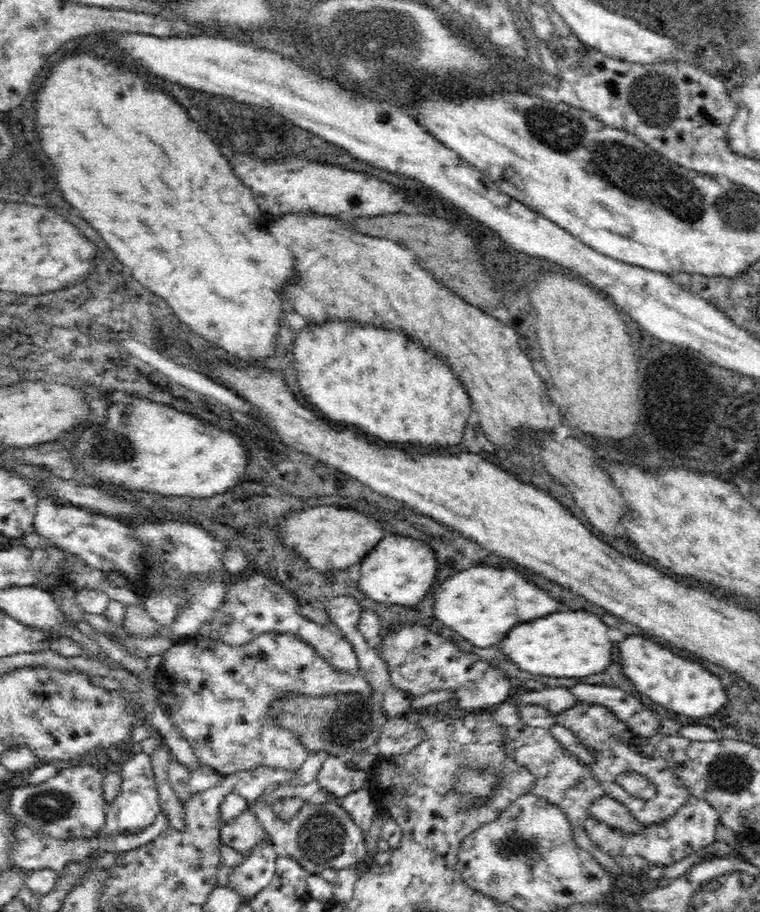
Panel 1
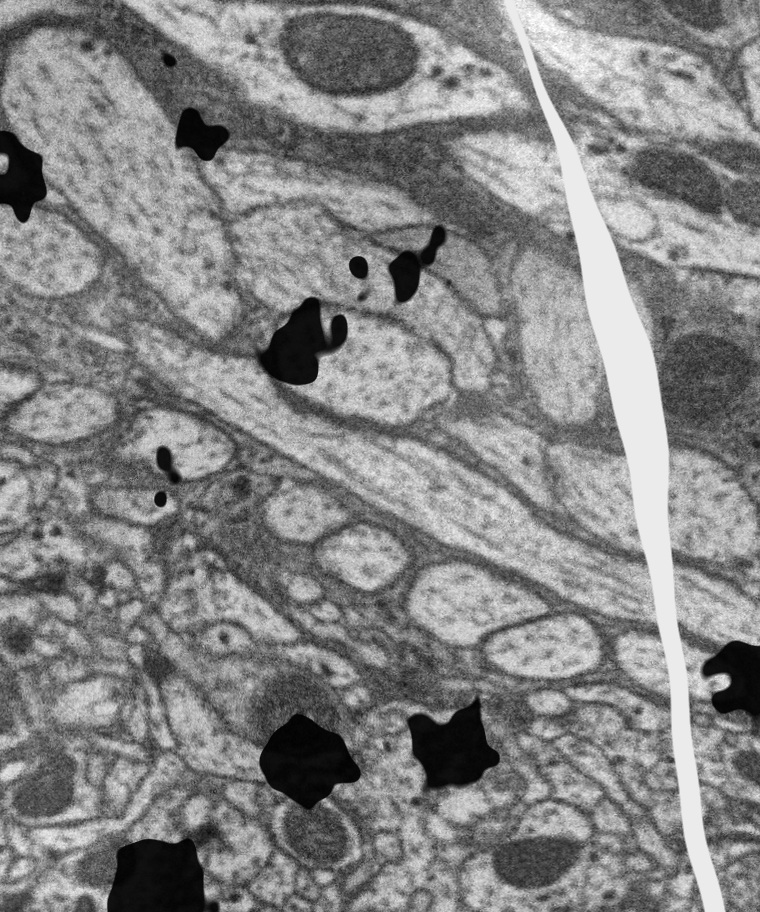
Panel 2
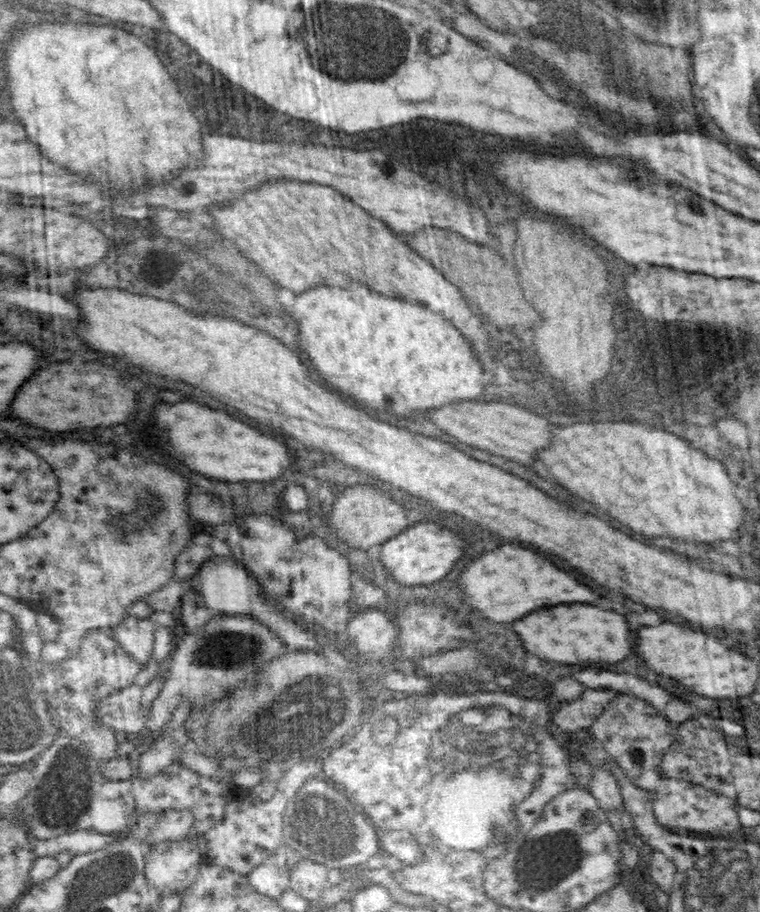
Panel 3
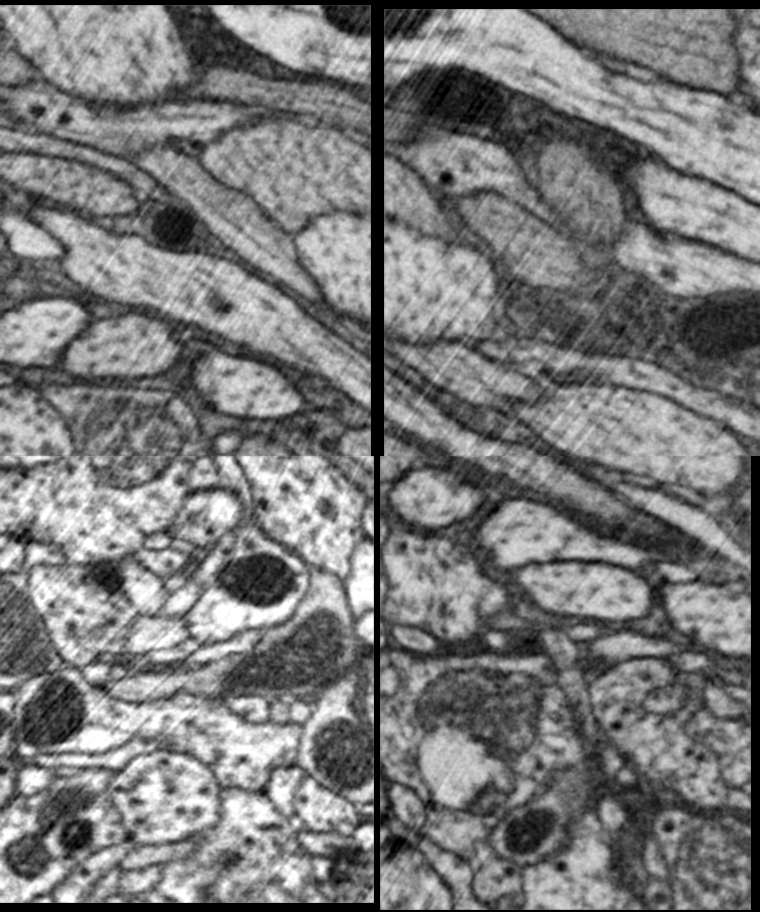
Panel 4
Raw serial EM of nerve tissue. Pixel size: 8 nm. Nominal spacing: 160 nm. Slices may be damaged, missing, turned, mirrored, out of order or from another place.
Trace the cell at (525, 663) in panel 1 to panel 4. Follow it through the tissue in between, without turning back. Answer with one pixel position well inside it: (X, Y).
(601, 591)

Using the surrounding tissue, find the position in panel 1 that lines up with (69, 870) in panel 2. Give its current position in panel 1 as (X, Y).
(94, 874)

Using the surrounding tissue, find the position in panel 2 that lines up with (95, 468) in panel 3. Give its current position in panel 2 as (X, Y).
(101, 470)

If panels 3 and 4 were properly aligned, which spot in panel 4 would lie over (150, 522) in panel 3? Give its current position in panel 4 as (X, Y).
(159, 457)

